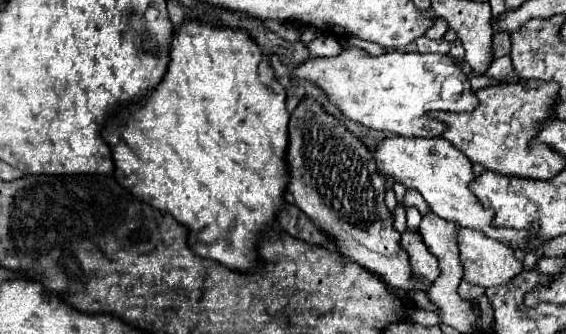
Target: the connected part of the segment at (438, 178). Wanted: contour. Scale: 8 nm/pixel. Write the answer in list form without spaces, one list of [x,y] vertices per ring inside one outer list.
[[[387,137],[383,139],[377,149],[373,151],[377,165],[383,175],[391,177],[395,183],[403,183],[407,189],[417,189],[433,213],[447,221],[455,221],[461,227],[477,229],[485,233],[487,237],[493,237],[495,241],[515,249],[523,251],[537,231],[537,225],[529,225],[525,229],[505,229],[505,227],[493,227],[493,211],[483,209],[481,201],[471,193],[469,183],[475,181],[475,173],[471,169],[471,161],[447,139],[435,137],[435,139],[407,139],[407,137]]]

